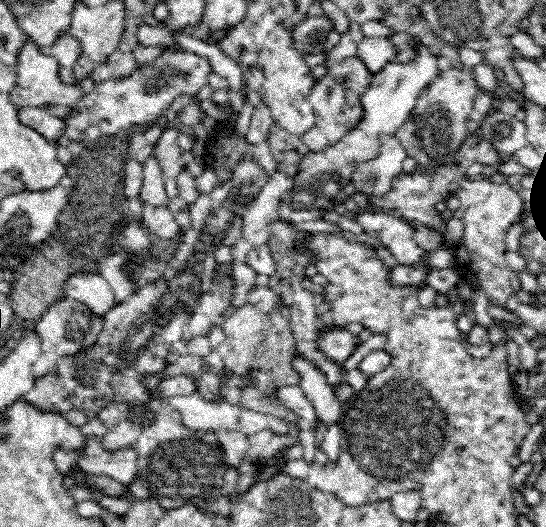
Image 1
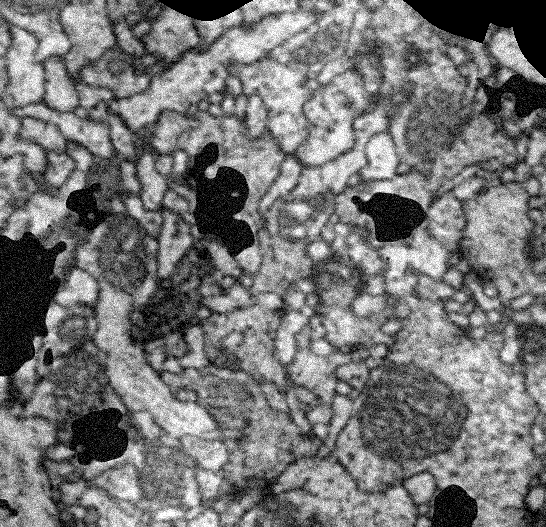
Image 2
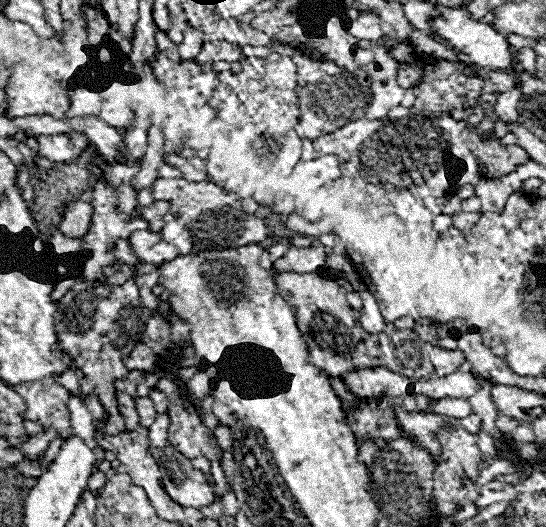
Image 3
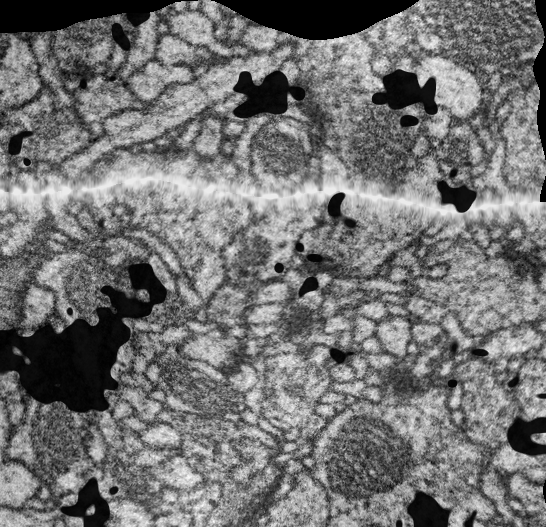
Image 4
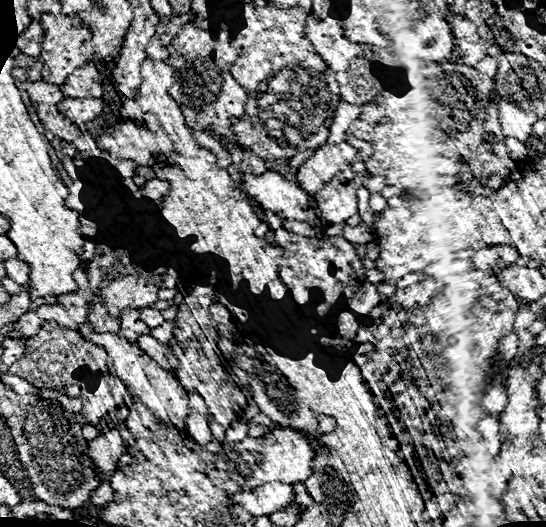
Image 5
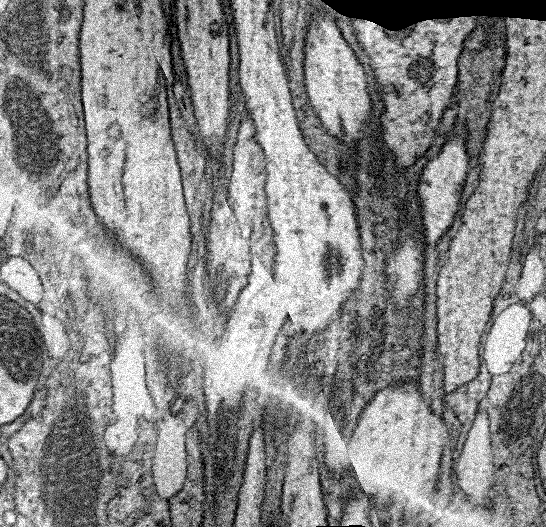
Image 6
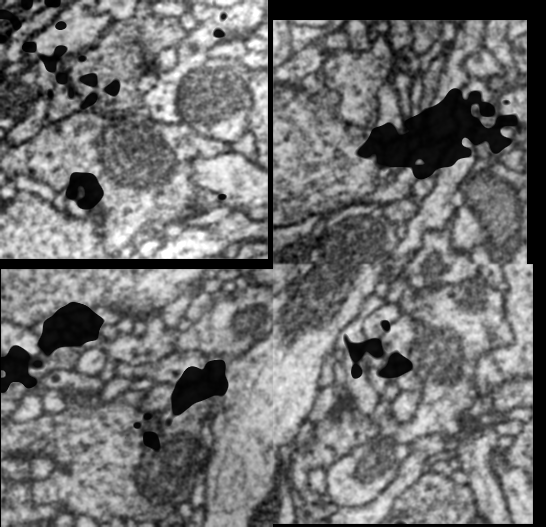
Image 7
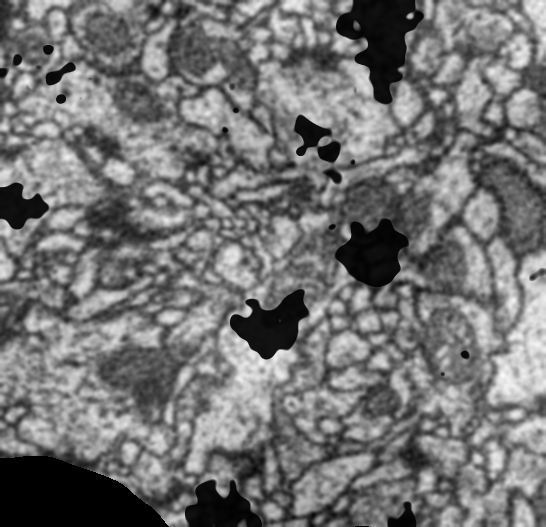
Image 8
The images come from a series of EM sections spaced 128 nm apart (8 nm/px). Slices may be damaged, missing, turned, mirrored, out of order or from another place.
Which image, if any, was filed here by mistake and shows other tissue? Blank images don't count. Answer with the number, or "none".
6

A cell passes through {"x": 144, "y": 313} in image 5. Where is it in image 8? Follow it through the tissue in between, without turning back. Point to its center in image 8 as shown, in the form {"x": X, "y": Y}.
{"x": 408, "y": 329}

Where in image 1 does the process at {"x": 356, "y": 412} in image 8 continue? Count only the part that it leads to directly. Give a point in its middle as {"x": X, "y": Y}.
{"x": 121, "y": 465}

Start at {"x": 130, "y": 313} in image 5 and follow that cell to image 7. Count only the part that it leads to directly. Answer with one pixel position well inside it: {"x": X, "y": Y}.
{"x": 406, "y": 380}

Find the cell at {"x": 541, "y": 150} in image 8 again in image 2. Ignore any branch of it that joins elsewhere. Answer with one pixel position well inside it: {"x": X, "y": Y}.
{"x": 60, "y": 166}

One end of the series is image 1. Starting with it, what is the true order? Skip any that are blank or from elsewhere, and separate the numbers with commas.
1, 2, 4, 8, 7, 3, 5

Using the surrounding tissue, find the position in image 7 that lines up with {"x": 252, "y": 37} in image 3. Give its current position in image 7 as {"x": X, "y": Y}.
{"x": 290, "y": 44}

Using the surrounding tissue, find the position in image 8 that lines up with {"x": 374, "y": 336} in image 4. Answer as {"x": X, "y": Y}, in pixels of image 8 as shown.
{"x": 134, "y": 235}

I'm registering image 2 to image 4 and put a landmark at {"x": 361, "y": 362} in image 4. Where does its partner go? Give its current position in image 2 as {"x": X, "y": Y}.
{"x": 405, "y": 312}

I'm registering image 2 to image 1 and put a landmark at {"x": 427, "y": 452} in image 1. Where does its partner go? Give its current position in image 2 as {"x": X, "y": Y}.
{"x": 442, "y": 431}

